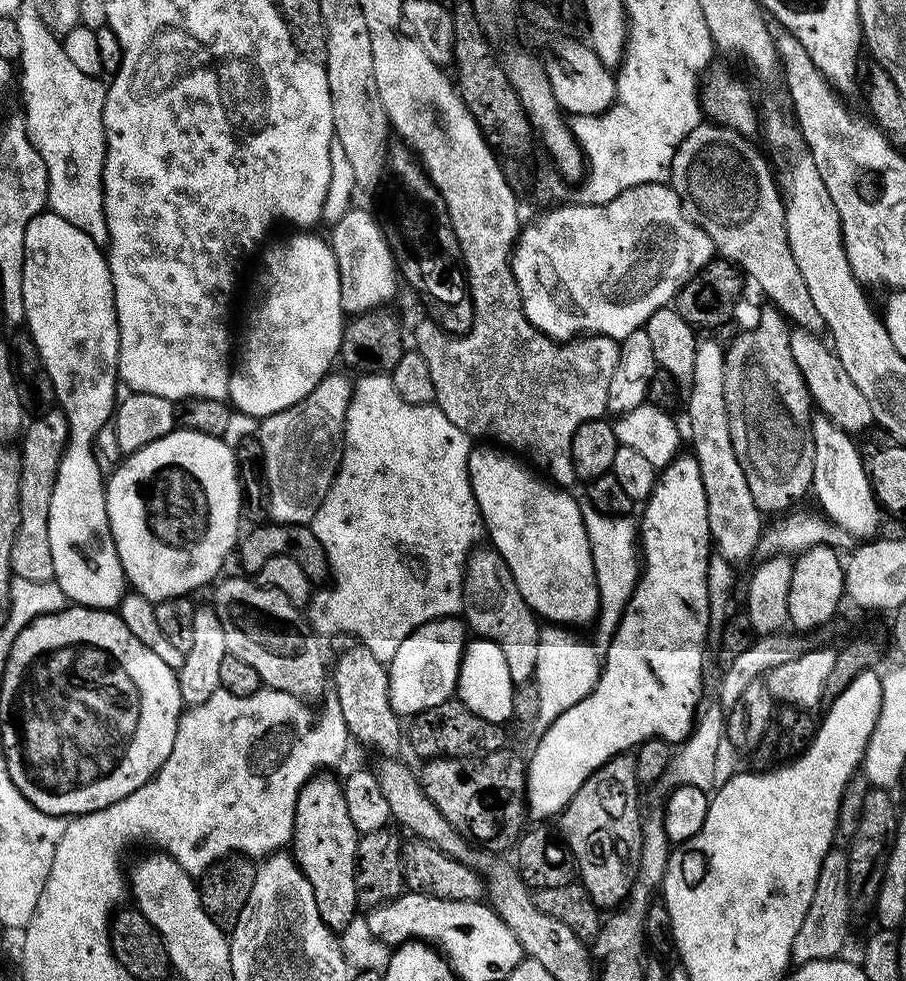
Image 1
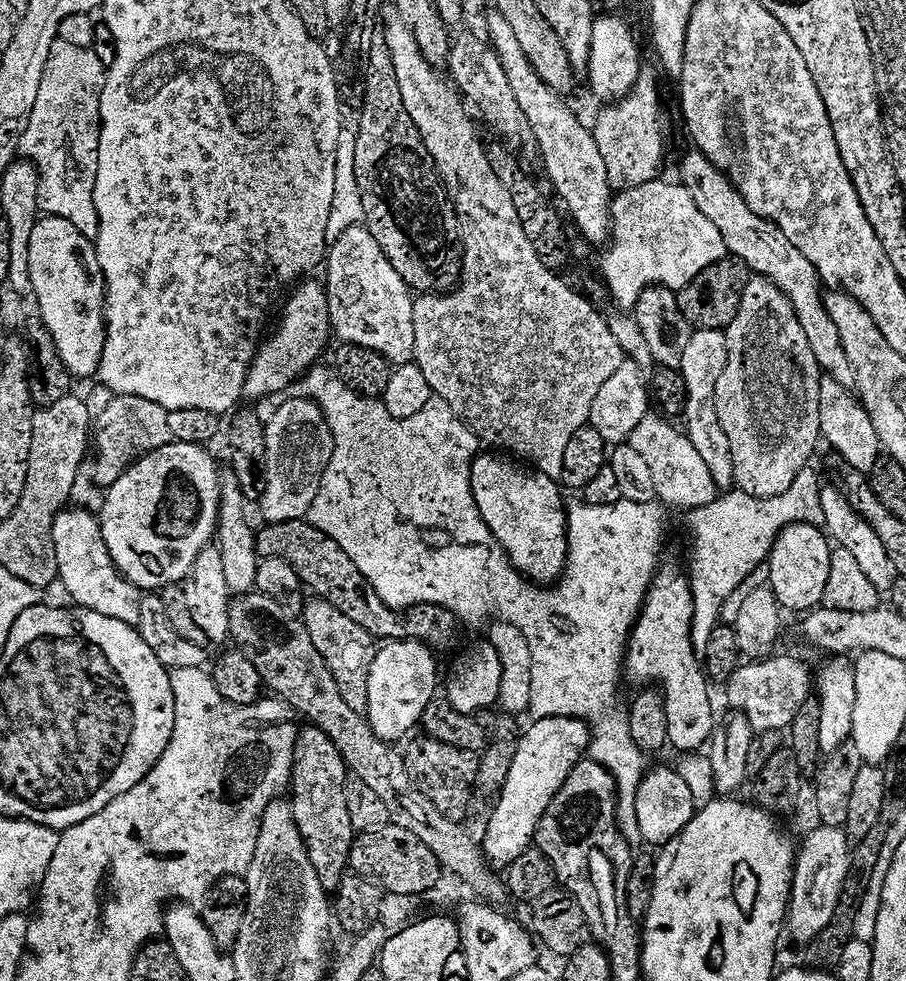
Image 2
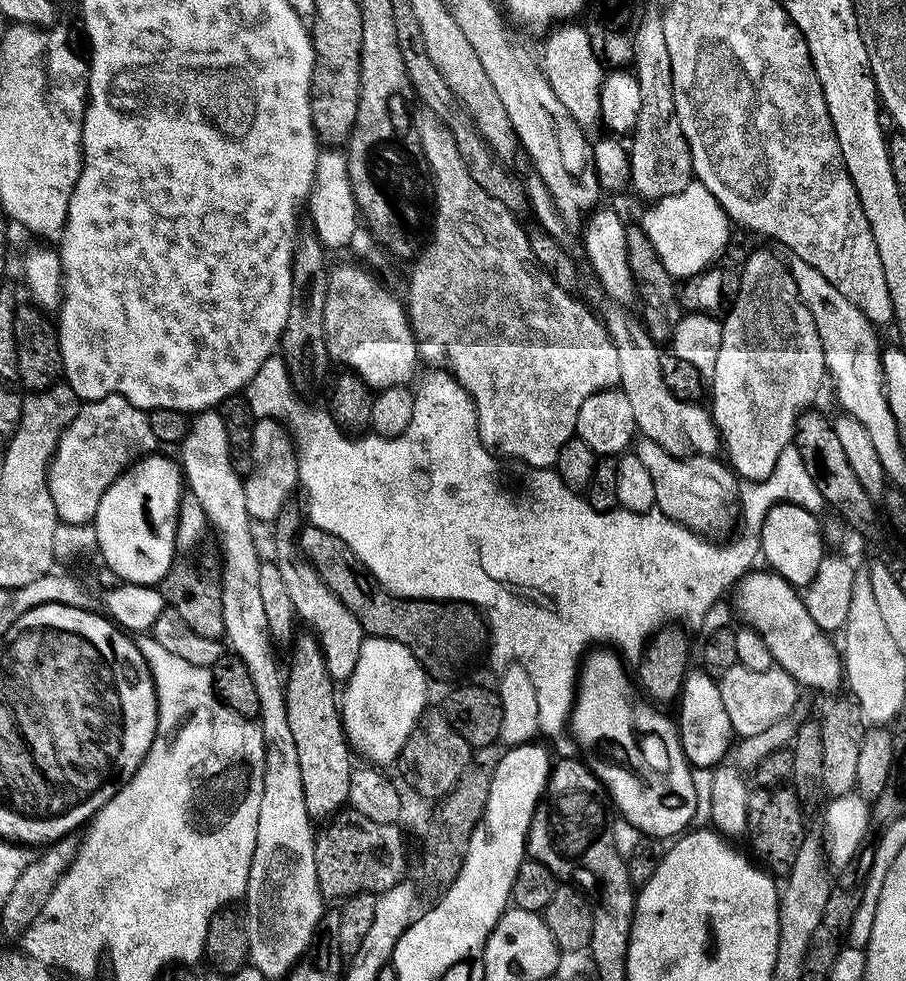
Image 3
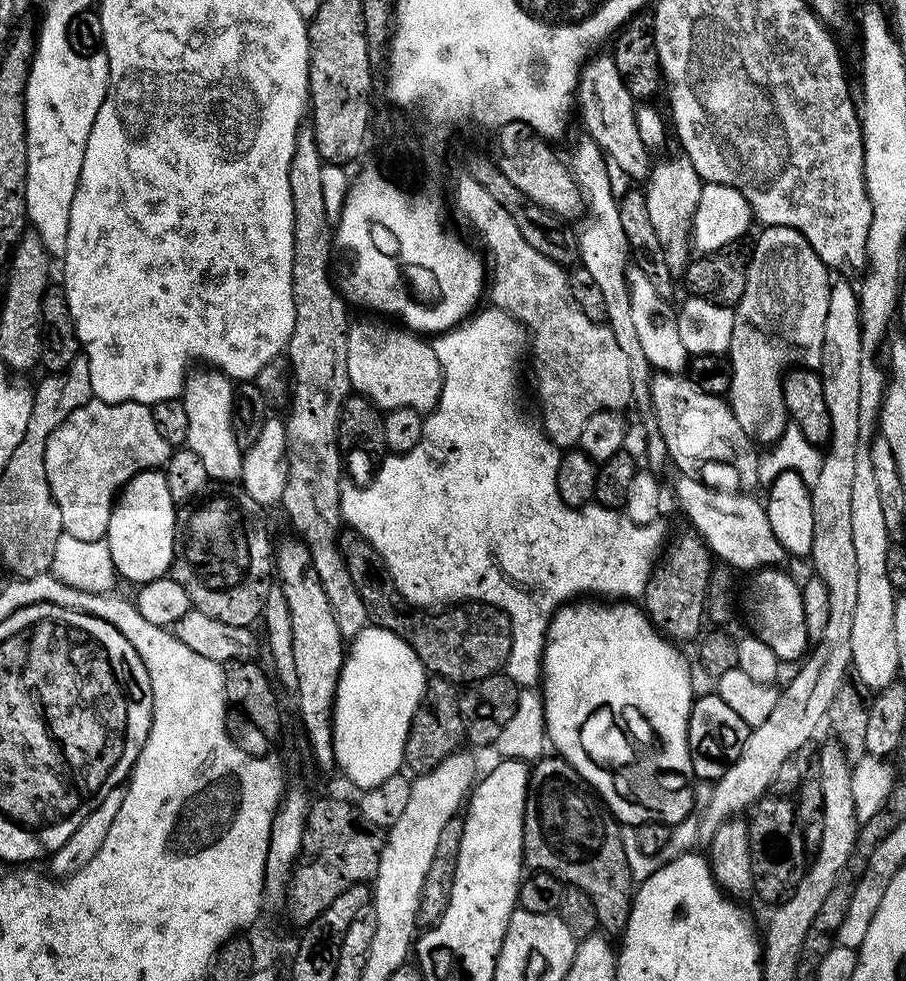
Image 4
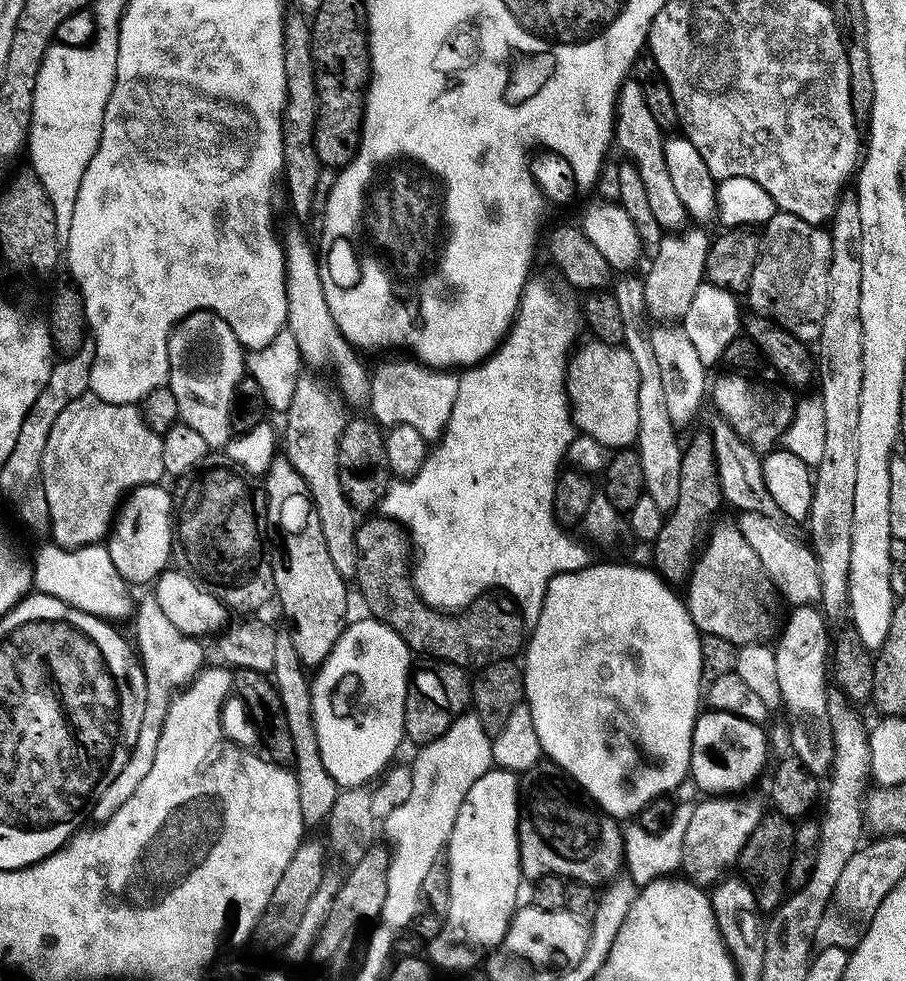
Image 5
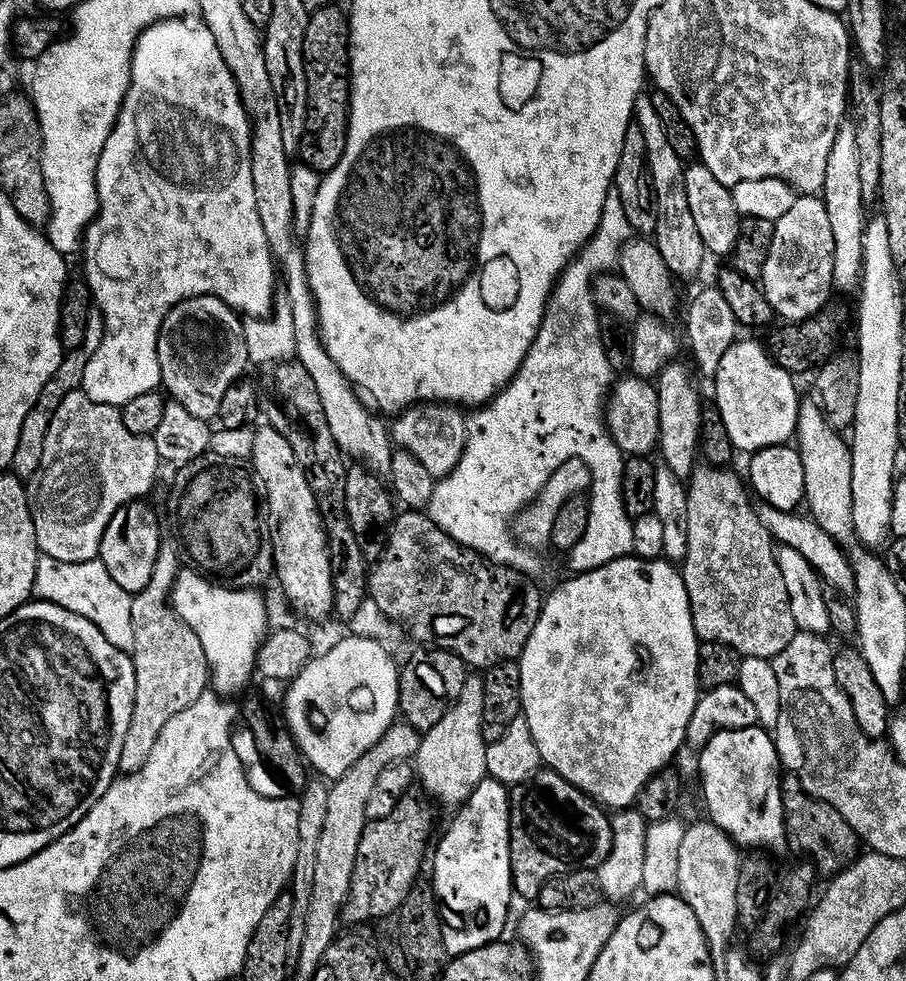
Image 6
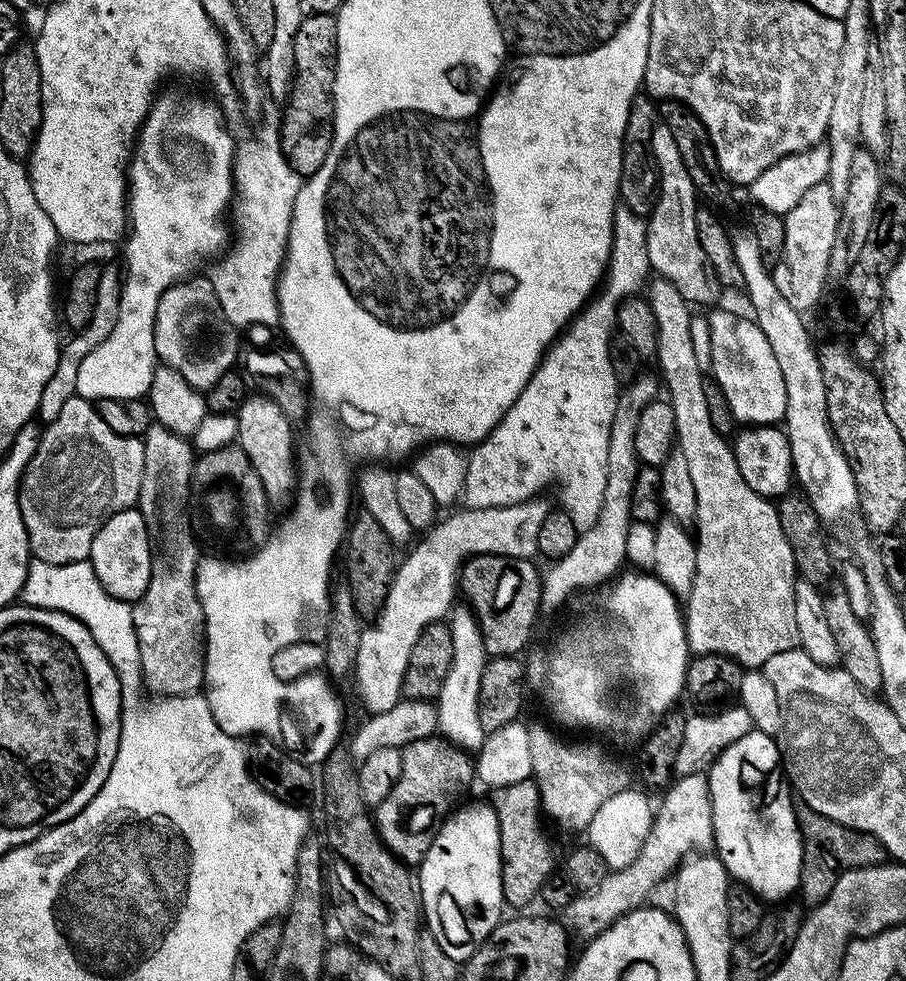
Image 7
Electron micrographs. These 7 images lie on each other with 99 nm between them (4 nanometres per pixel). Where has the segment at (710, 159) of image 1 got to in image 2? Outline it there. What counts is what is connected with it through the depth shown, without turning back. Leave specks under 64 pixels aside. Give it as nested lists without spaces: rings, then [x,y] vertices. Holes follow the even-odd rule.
[[[689,150],[685,154],[684,161],[680,164],[680,176],[684,187],[692,191],[698,206],[718,226],[724,238],[725,249],[739,260],[745,269],[768,276],[789,296],[821,369],[838,367],[841,357],[844,356],[844,346],[840,344],[840,334],[830,314],[824,309],[821,285],[806,254],[802,254],[802,250],[798,250],[798,246],[794,246],[794,242],[790,242],[790,238],[782,234],[774,221],[754,214],[754,210],[750,210],[739,190],[732,185],[731,179],[715,168],[704,157],[703,152]]]

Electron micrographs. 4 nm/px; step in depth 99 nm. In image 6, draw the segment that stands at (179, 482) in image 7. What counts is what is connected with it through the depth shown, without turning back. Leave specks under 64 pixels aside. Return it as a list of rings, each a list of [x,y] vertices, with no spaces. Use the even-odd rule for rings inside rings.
[[[168,538],[161,539],[158,558],[154,558],[154,570],[150,570],[150,582],[146,582],[146,586],[142,586],[142,590],[132,597],[130,622],[134,622],[134,646],[130,655],[136,685],[134,686],[134,710],[130,714],[130,726],[126,726],[126,742],[122,742],[120,755],[120,772],[124,774],[136,772],[144,765],[146,754],[150,754],[151,747],[158,740],[162,726],[166,726],[166,722],[170,722],[174,714],[186,710],[186,706],[193,704],[210,684],[206,650],[202,650],[202,642],[198,642],[198,634],[194,634],[194,630],[190,630],[186,622],[176,617],[176,612],[170,603],[172,587],[181,567],[182,556],[177,545],[173,541],[171,544]]]

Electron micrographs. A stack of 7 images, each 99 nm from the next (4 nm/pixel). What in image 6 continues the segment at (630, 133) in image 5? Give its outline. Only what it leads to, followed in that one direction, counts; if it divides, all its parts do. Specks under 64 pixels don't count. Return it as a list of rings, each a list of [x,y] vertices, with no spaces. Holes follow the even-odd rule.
[[[651,95],[637,96],[634,123],[642,130],[642,138],[646,138],[648,177],[652,180],[652,192],[656,195],[656,230],[654,233],[656,249],[658,254],[662,254],[673,277],[692,276],[703,266],[706,249],[702,238],[699,237],[697,227],[694,226],[689,203],[686,202],[686,186],[683,185],[685,165],[680,164],[681,153],[676,152],[674,146],[670,146],[670,138],[662,126],[662,118],[658,118],[658,110],[654,110]]]

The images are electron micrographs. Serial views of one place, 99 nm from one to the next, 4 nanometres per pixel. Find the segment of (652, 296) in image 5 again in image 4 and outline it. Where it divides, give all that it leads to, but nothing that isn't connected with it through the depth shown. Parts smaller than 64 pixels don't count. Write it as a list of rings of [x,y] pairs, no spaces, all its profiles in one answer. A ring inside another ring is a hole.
[[[685,154],[658,160],[649,172],[644,193],[650,222],[653,223],[658,242],[662,242],[662,254],[666,254],[666,266],[670,266],[676,274],[684,272],[694,252],[693,216],[697,212],[698,202],[701,201],[703,185],[703,180],[694,168],[693,162]]]

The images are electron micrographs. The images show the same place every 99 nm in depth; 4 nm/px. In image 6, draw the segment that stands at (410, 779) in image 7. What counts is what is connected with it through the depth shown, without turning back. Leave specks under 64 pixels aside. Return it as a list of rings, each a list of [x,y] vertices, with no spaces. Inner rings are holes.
[[[406,794],[386,814],[377,820],[369,820],[362,830],[362,838],[358,838],[358,854],[354,862],[354,870],[348,887],[348,897],[340,908],[340,919],[345,925],[364,924],[367,920],[380,920],[397,911],[406,898],[417,877],[421,875],[420,858],[424,852],[424,843],[432,832],[432,812],[420,800],[415,800],[412,794]]]

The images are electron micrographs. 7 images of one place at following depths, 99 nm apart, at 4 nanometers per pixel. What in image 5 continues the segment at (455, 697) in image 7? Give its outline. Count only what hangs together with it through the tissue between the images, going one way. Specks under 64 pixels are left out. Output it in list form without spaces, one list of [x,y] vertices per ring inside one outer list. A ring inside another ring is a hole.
[[[473,712],[459,716],[446,734],[423,745],[417,752],[410,764],[413,779],[410,797],[382,822],[382,832],[389,840],[390,851],[386,897],[379,919],[390,930],[402,930],[415,921],[418,889],[427,871],[445,851],[458,810],[470,787],[493,767],[492,739]]]

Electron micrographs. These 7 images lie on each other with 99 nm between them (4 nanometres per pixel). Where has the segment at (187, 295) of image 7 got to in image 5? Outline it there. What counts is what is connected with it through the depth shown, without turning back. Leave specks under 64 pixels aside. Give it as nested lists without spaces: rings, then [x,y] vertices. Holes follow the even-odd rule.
[[[208,309],[196,311],[173,325],[167,340],[168,382],[177,399],[179,421],[198,432],[209,449],[223,449],[231,440],[234,429],[231,422],[233,394],[239,380],[246,372],[246,350],[238,342],[237,335],[230,329],[230,324]]]

